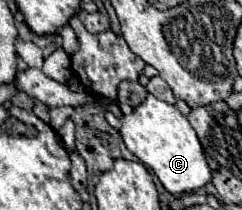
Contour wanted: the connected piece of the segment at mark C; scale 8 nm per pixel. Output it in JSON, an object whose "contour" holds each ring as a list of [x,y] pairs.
{"contour":[[[147,94],[147,98],[139,106],[135,106],[129,116],[121,118],[119,132],[127,150],[137,156],[145,168],[155,172],[167,192],[195,192],[211,182],[211,170],[207,166],[201,142],[189,120],[175,106]]]}

